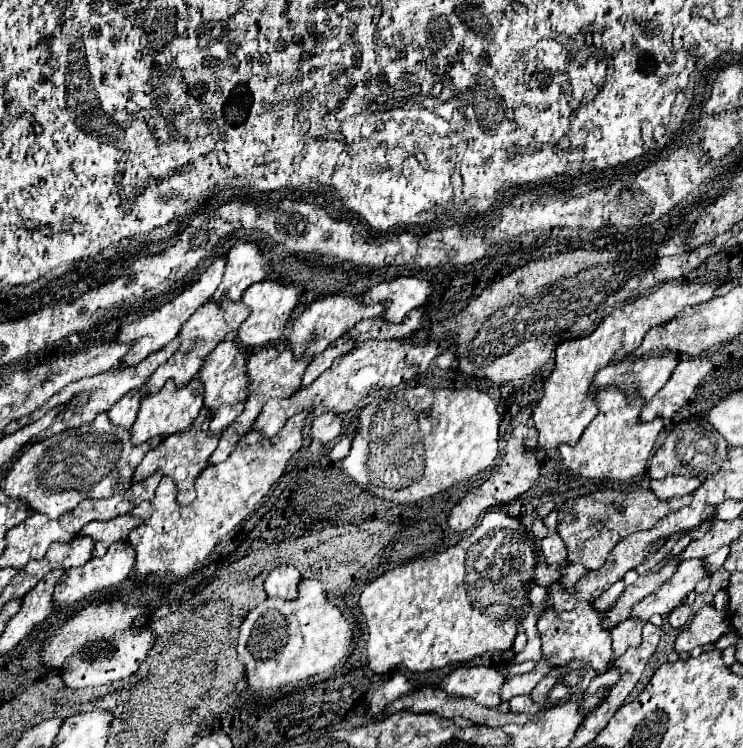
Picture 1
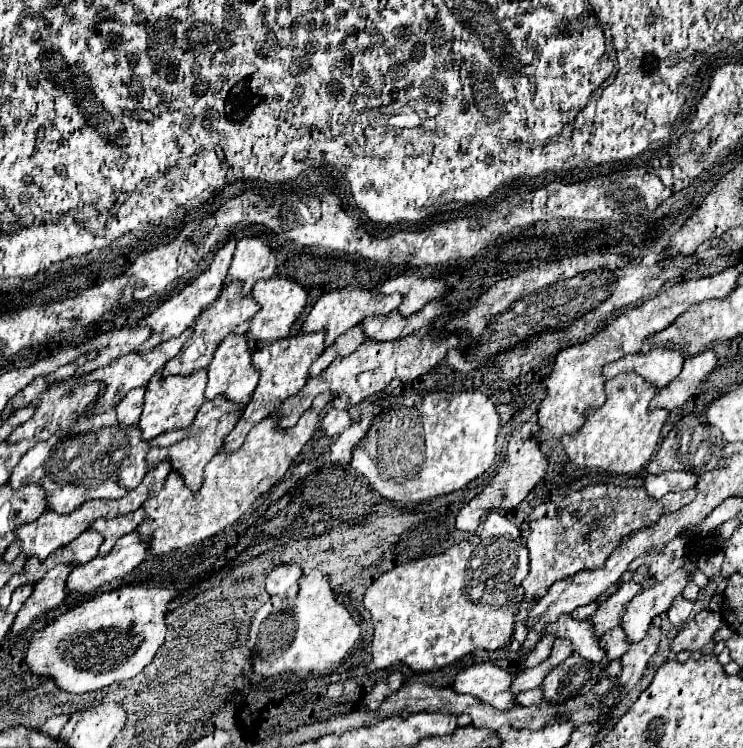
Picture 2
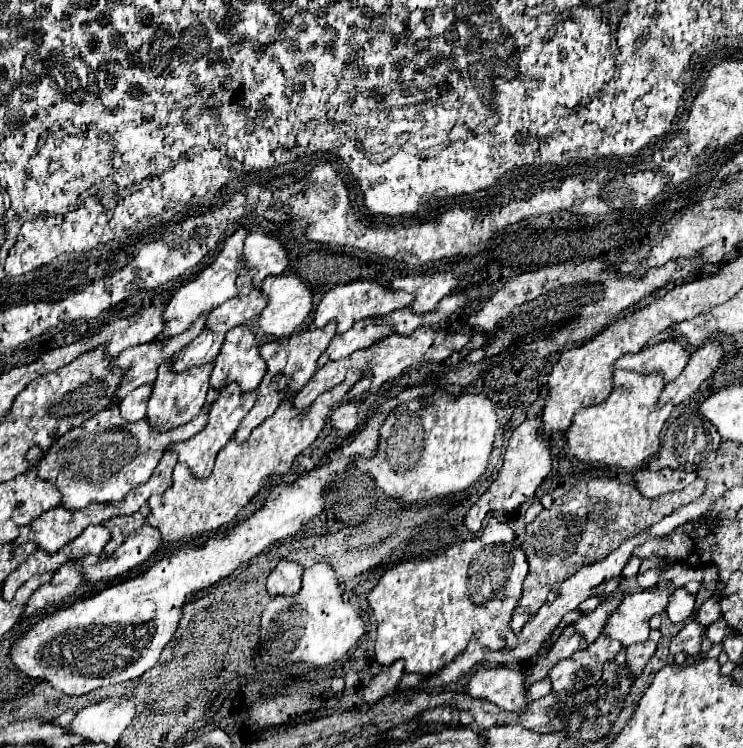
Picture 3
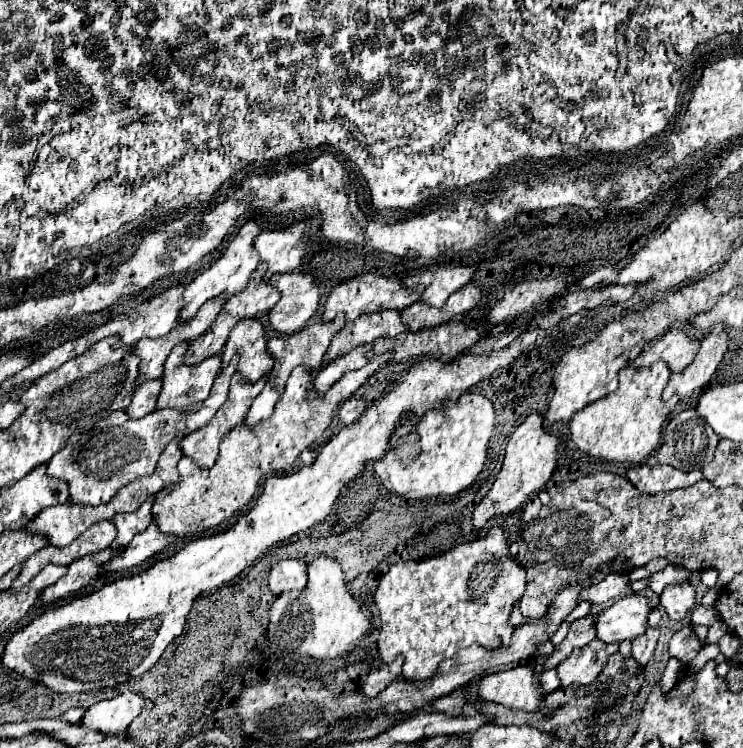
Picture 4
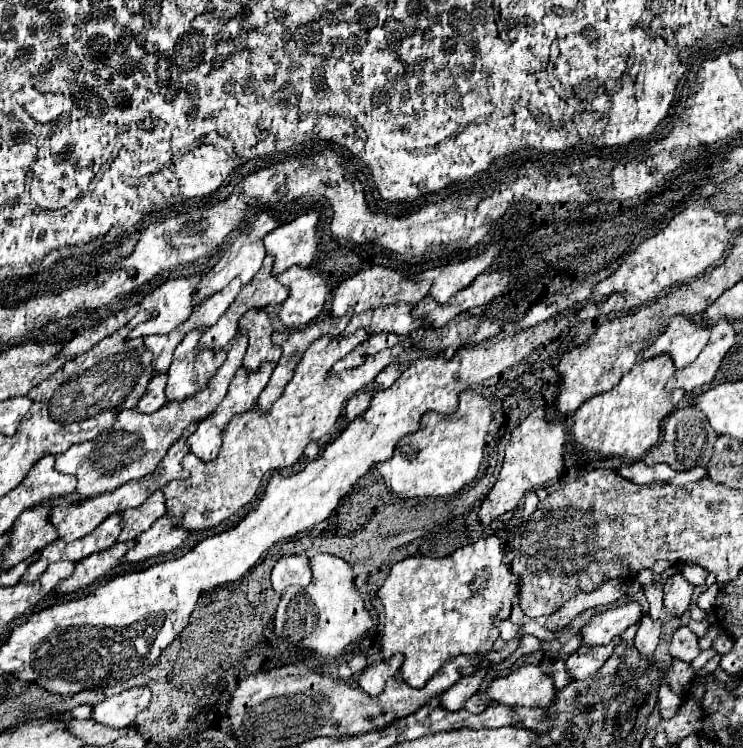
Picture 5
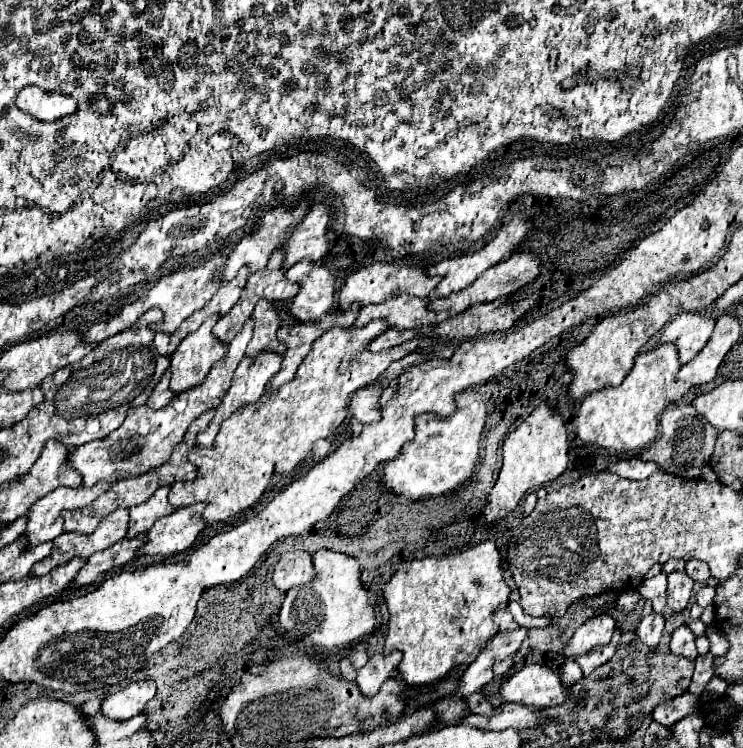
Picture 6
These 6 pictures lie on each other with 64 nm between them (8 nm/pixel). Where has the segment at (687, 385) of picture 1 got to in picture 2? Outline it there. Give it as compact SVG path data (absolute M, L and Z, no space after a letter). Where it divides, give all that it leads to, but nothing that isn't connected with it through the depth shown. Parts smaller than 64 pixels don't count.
M704 350L696 356L688 356L684 368L676 380L672 380L666 388L658 390L654 396L654 406L664 410L674 410L682 406L700 386L700 382L714 370L716 366L716 352Z

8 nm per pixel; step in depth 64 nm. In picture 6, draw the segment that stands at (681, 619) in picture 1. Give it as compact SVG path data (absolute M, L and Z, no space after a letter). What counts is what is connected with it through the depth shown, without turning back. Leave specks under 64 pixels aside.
M670 572L668 574L668 606L676 612L682 612L688 606L692 594L694 580L686 572Z

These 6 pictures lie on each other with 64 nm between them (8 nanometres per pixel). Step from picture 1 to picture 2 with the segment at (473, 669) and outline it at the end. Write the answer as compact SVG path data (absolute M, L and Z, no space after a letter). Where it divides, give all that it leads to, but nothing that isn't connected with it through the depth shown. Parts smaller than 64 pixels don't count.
M480 662L464 668L452 688L460 694L472 694L498 710L510 710L516 706L516 694L510 690L512 682L514 674L508 670L492 662Z

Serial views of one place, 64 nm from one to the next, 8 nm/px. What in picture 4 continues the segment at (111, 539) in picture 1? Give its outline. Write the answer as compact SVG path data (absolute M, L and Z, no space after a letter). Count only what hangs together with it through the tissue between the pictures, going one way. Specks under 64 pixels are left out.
M148 498L136 512L114 516L116 528L118 528L118 536L116 536L116 540L112 542L112 548L128 546L130 540L132 540L138 532L144 532L144 530L150 526L150 522L154 520L152 504L154 504L154 498Z

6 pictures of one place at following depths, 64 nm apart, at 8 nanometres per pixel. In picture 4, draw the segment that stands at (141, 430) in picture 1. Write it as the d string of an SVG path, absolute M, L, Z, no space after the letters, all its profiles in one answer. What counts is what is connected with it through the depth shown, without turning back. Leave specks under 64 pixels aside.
M188 342L178 344L166 362L162 376L162 392L158 396L158 408L186 410L198 400L204 400L220 372L222 354L204 358L200 364L184 364Z

